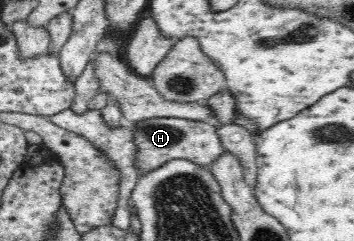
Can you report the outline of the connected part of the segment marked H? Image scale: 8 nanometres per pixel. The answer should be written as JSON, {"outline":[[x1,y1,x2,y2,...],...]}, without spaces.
{"outline":[[149,118,139,121,135,123,133,141,137,145,135,167,139,169,141,176,164,165,169,159,185,158,193,163,209,166,225,153,216,127,203,121,189,121,183,118]]}

